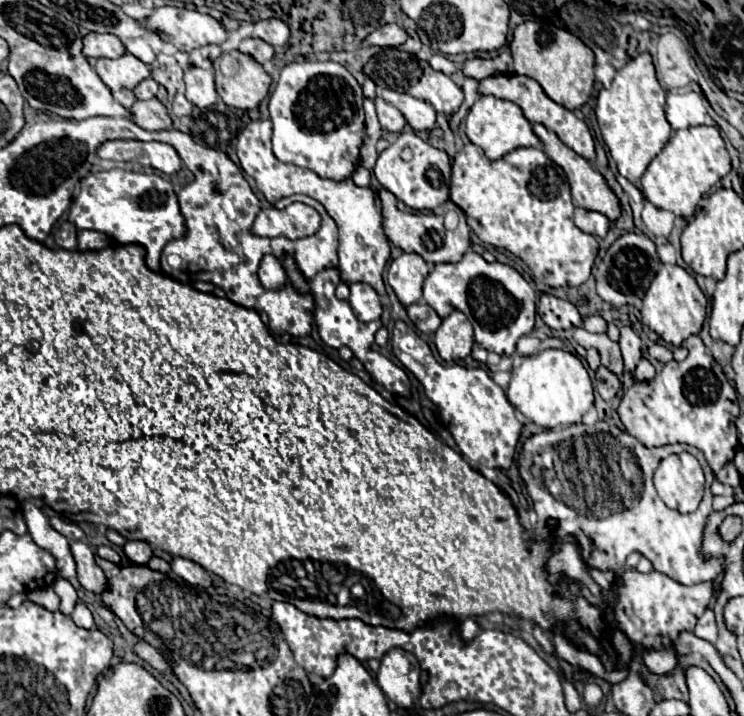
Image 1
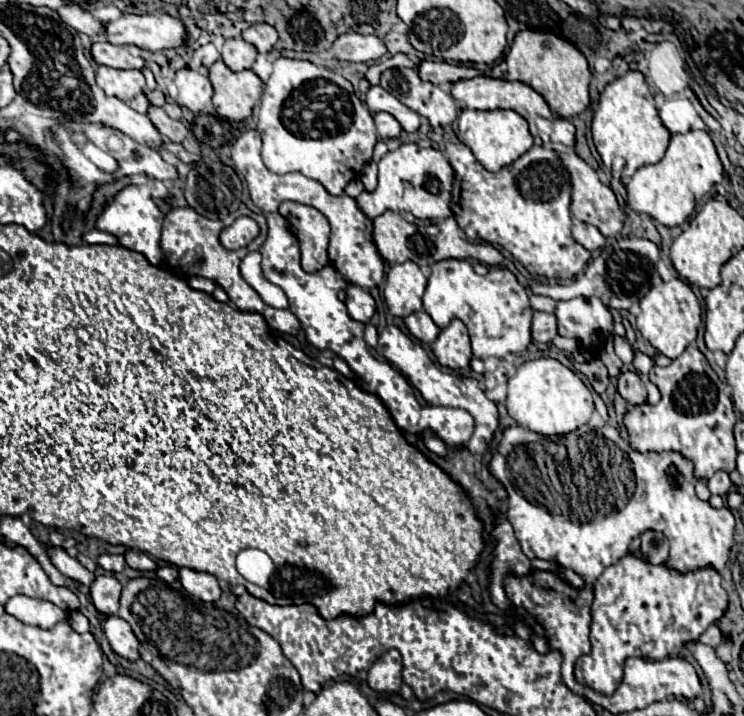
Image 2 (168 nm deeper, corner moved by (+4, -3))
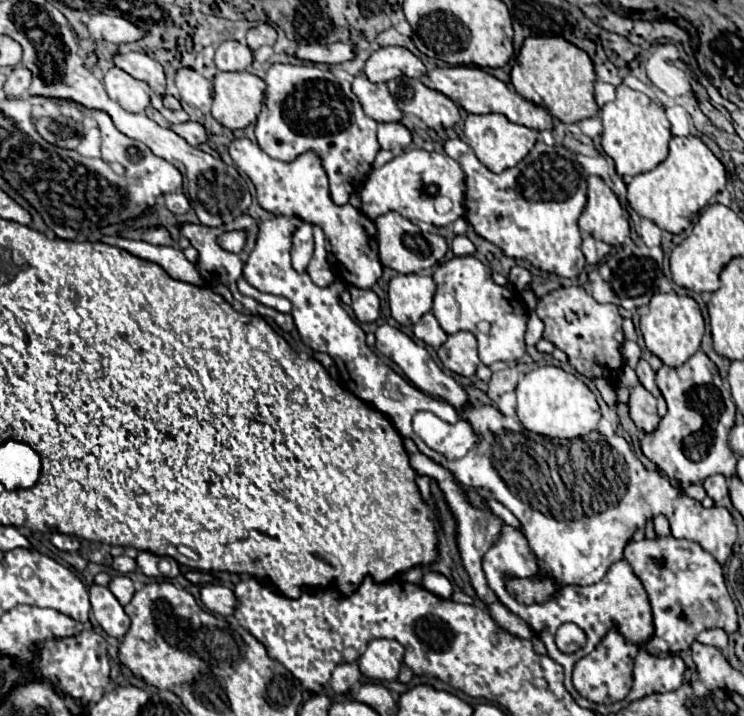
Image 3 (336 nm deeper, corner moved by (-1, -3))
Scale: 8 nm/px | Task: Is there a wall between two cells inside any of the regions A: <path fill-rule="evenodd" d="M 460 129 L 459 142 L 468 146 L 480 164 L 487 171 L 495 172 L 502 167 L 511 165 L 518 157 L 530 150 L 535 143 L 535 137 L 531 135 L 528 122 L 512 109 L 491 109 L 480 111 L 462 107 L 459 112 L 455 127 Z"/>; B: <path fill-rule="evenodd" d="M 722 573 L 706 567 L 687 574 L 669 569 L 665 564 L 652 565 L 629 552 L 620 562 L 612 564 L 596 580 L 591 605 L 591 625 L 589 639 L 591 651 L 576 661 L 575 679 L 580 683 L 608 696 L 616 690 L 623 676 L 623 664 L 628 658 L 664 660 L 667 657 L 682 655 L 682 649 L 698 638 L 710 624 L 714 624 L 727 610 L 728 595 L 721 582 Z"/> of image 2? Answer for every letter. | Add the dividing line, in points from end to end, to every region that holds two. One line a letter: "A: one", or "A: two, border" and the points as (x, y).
A: one
B: one

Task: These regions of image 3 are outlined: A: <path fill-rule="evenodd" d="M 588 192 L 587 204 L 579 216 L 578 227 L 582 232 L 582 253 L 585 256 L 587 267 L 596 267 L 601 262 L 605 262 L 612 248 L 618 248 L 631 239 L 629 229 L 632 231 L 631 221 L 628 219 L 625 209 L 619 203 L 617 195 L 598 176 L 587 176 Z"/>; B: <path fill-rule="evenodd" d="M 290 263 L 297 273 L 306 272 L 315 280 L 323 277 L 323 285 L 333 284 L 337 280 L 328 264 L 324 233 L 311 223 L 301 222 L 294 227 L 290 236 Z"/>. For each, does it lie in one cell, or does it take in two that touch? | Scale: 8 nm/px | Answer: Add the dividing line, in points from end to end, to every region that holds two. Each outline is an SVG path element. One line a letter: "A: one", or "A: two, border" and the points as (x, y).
A: two, border (583, 233), (590, 234), (599, 240), (607, 242), (612, 247)
B: two, border (314, 226), (312, 229), (313, 252), (305, 268), (306, 271)

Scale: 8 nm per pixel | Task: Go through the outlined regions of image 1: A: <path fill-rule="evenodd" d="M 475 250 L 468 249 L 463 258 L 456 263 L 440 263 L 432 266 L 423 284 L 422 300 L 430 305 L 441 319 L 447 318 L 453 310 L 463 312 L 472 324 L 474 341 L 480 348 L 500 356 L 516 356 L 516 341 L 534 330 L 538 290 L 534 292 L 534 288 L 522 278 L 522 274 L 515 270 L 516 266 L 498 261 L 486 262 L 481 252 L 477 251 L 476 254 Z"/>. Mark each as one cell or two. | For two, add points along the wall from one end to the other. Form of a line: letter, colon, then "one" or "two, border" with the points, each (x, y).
A: one

